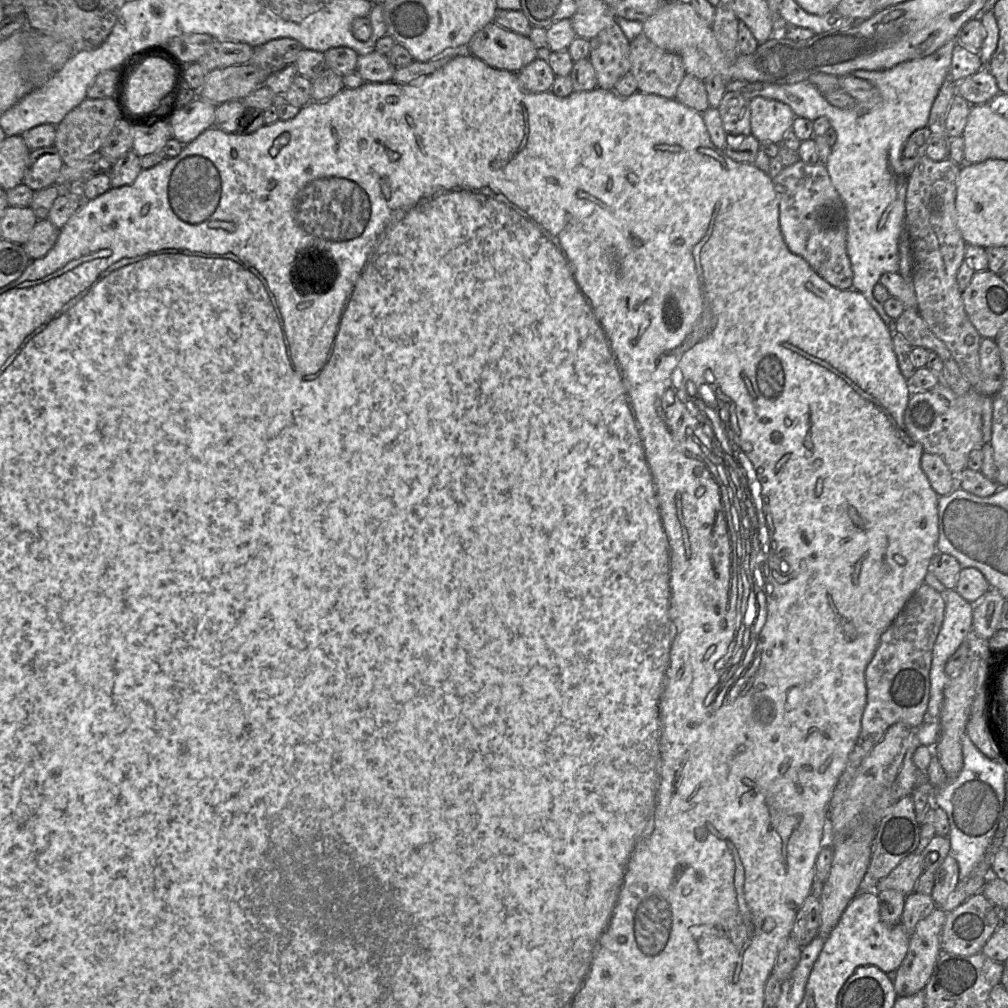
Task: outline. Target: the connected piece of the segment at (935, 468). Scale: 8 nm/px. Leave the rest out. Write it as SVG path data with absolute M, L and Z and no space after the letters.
M924 452L921 457L921 468L938 496L948 495L959 486L957 477L937 454Z

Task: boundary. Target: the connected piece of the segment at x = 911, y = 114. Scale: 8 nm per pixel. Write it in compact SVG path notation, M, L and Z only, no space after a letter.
M958 35L924 58L908 60L887 70L854 71L854 77L869 81L879 94L851 109L832 106L809 81L777 85L732 80L726 84L726 91L738 92L749 101L759 96L774 99L787 104L795 117L813 121L824 116L829 120L836 132L836 142L825 167L845 207L846 249L853 271L852 289L863 294L888 327L894 320L874 298L873 288L883 274L899 273L898 243L906 229L909 179L901 163L902 150L914 131L927 126L933 102L949 75L952 52L957 43Z

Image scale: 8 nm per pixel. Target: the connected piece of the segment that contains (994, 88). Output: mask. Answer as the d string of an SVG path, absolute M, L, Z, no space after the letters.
M984 66L975 74L955 83L957 94L971 105L989 103L1000 93L995 77Z

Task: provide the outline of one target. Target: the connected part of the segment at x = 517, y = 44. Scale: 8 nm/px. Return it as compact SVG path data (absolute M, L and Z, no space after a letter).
M491 22L477 31L464 52L497 69L518 73L537 58L537 48L528 36Z

